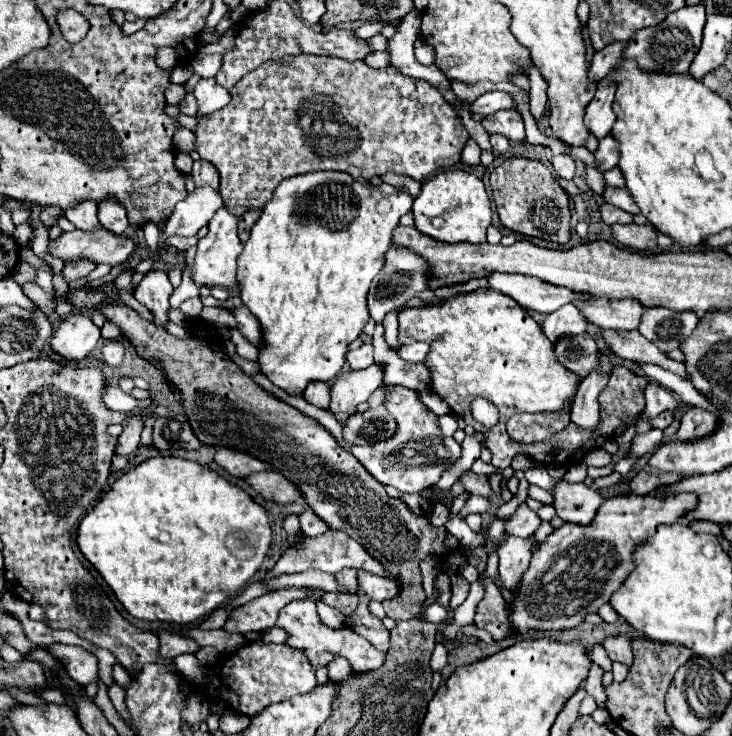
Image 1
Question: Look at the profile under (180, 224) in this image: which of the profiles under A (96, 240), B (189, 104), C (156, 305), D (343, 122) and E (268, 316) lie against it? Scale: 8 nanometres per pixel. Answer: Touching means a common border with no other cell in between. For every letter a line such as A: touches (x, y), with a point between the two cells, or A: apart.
A: apart
B: apart
C: apart
D: touches (221, 197)
E: apart

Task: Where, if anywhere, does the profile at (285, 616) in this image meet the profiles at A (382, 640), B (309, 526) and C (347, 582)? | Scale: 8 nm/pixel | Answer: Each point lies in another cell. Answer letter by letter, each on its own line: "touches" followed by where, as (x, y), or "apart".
A: touches (365, 638)
B: apart
C: apart

